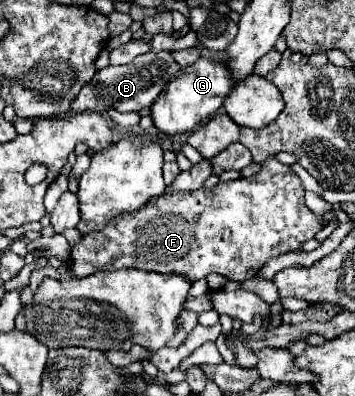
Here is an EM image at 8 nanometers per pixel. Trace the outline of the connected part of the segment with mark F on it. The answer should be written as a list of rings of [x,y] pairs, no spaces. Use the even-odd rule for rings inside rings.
[[[268,158],[262,162],[262,170],[250,178],[218,182],[212,190],[200,188],[196,192],[162,194],[160,198],[152,198],[152,202],[134,214],[120,214],[112,218],[104,230],[90,232],[78,244],[74,244],[70,264],[76,278],[90,276],[96,270],[140,268],[162,274],[184,274],[190,282],[206,278],[212,272],[222,274],[234,282],[244,282],[248,280],[248,272],[250,278],[254,278],[270,258],[300,250],[302,242],[314,238],[320,228],[322,226],[316,216],[304,204],[304,186],[300,178],[296,178],[290,166],[280,164],[276,158]]]

